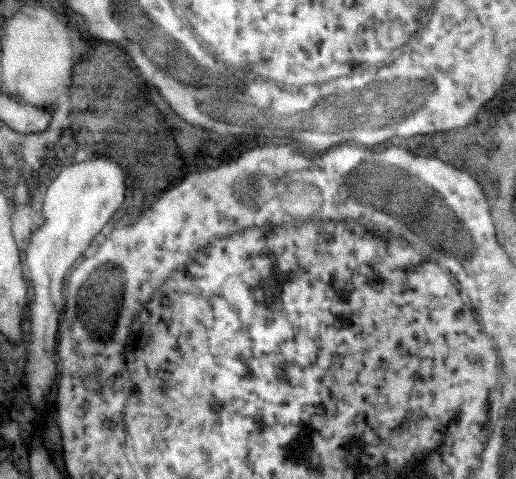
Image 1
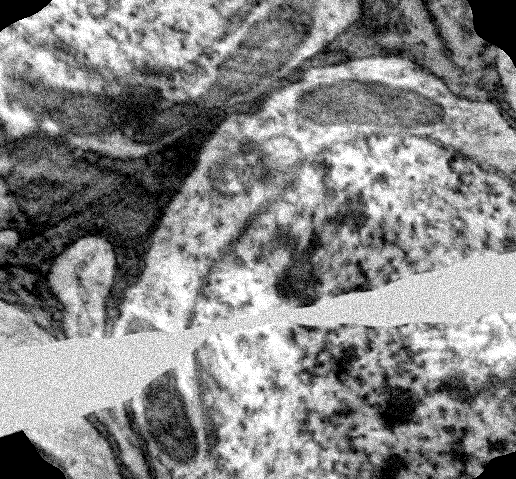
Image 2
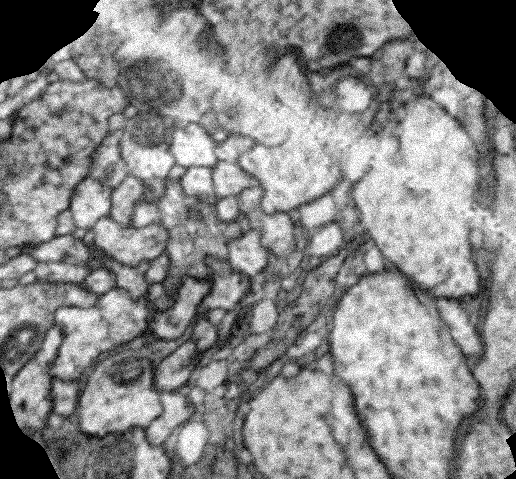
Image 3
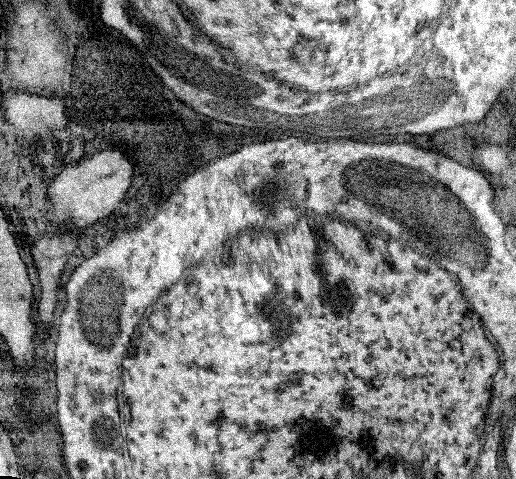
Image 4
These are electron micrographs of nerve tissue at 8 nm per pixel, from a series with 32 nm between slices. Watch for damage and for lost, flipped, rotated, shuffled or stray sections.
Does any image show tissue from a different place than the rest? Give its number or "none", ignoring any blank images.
3

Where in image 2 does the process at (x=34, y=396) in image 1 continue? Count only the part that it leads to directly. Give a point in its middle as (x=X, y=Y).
(x=83, y=274)

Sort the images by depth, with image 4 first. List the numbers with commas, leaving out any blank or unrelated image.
4, 2, 1

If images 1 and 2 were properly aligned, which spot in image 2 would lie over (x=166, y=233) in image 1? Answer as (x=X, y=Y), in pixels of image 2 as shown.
(x=169, y=272)

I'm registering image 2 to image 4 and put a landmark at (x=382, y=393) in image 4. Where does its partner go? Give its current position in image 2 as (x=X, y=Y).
(x=450, y=330)

